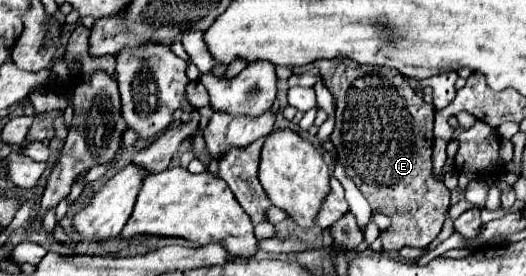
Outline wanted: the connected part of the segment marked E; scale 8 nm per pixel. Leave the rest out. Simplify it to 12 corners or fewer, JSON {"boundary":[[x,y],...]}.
{"boundary":[[313,67],[331,135],[383,249],[425,249],[449,189],[433,175],[433,105],[389,67]]}

